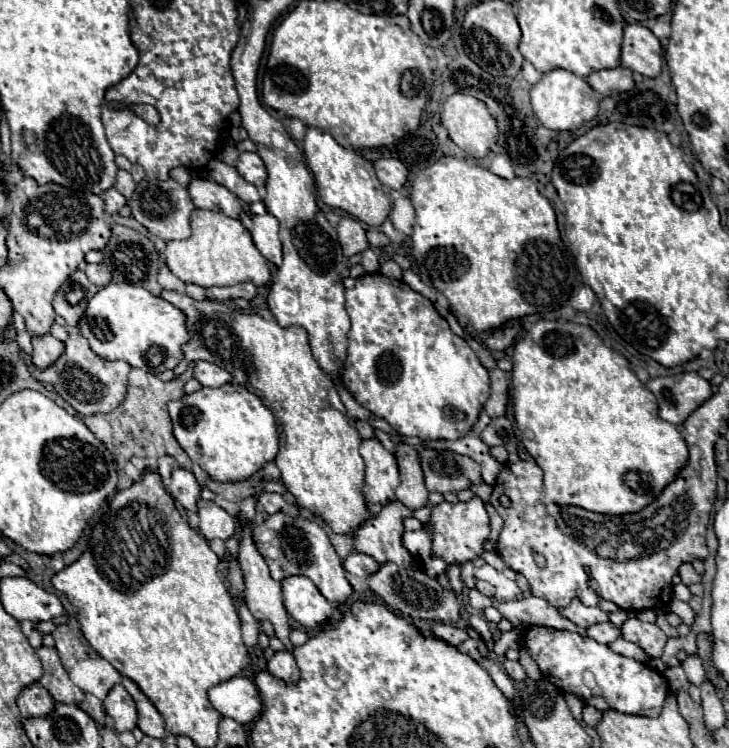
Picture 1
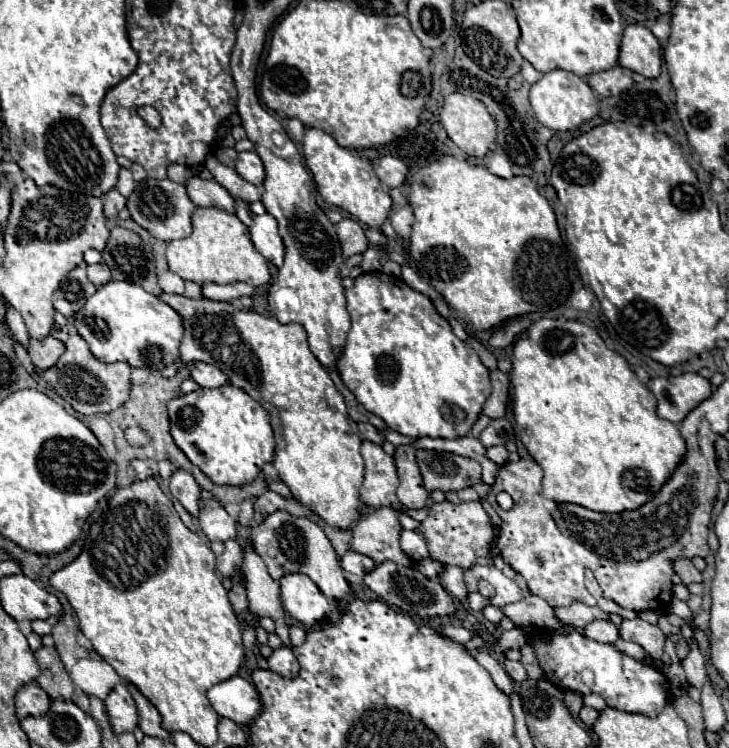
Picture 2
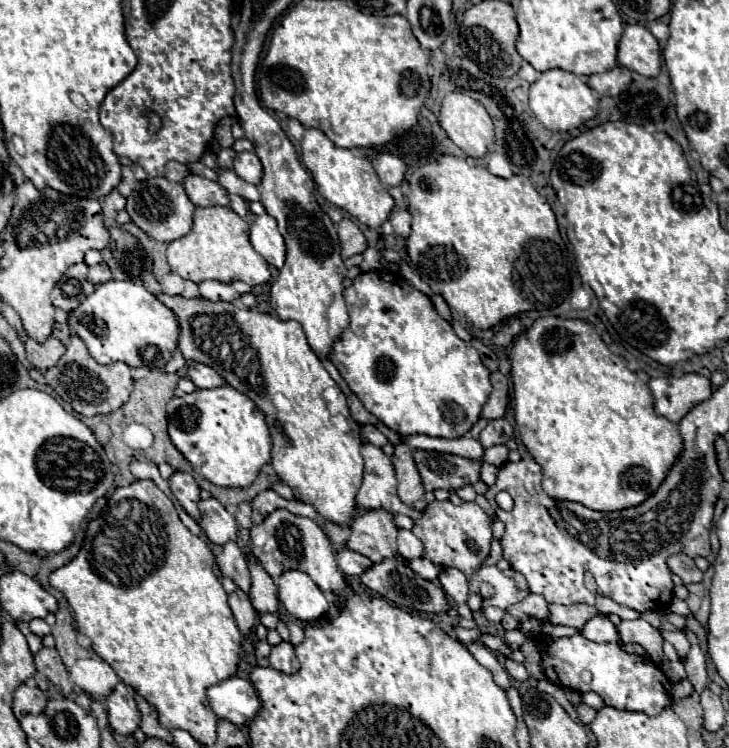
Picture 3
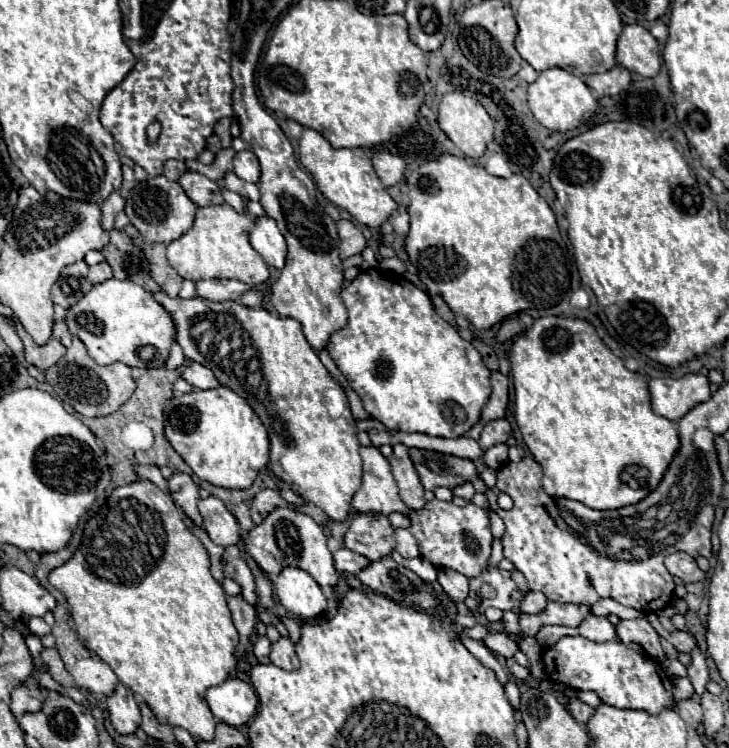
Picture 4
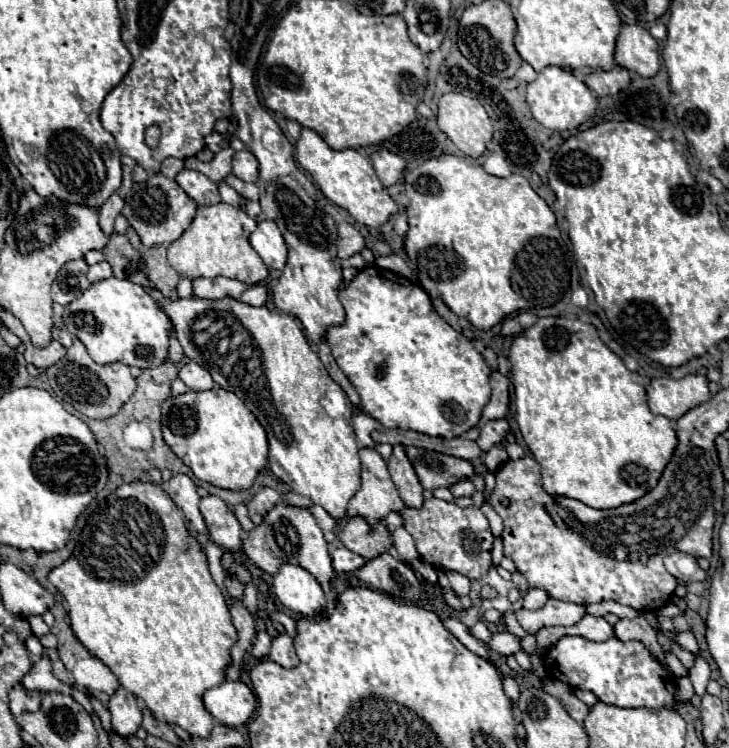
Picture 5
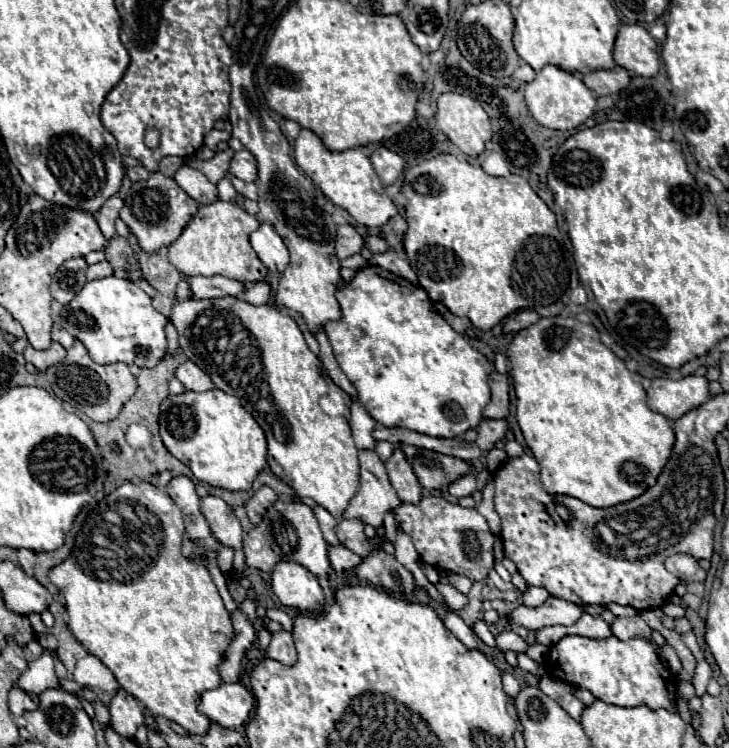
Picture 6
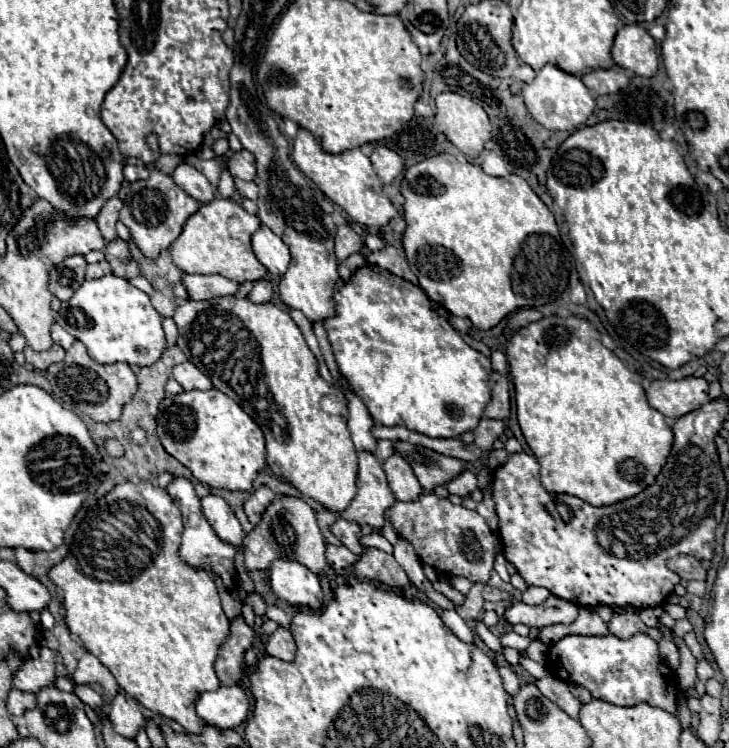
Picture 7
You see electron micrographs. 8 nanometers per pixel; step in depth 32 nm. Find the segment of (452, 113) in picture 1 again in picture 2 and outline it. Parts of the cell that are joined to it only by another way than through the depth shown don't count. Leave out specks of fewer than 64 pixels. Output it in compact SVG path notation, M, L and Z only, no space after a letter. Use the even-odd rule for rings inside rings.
M460 92L446 96L440 124L448 132L448 138L474 158L486 156L490 144L496 140L496 122L488 114L486 106Z

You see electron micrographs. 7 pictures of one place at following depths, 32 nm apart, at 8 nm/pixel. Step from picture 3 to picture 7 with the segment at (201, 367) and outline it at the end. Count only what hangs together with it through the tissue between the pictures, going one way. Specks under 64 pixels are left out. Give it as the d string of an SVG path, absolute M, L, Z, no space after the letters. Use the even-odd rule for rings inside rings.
M192 362L178 364L172 370L172 376L182 384L184 390L210 390L212 388L210 378L204 372L200 372Z

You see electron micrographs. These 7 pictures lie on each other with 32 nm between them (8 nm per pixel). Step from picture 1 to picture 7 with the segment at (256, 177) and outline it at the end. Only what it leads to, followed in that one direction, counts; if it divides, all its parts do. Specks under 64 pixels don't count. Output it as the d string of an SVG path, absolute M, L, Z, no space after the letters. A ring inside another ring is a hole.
M248 150L234 152L234 156L228 160L228 172L234 178L242 180L254 180L256 178L256 160Z

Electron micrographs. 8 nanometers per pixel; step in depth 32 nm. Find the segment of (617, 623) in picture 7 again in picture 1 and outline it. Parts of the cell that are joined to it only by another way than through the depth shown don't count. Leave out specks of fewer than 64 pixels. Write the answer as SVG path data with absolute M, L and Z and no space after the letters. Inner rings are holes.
M628 618L622 624L622 638L638 644L648 656L660 658L668 636L656 626L648 622L640 622L638 618Z

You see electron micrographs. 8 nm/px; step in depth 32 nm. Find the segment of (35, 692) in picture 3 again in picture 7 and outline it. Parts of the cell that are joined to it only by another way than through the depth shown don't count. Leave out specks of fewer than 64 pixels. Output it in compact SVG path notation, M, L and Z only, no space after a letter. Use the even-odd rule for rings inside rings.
M12 688L8 694L8 710L12 716L22 716L24 710L36 708L36 694L22 692L18 688Z

